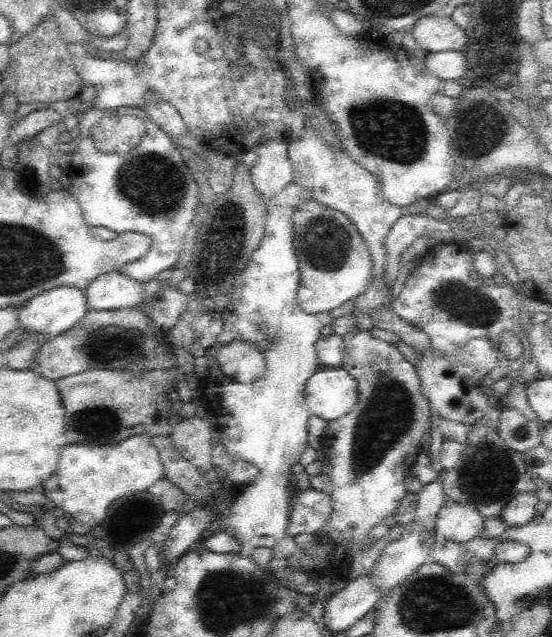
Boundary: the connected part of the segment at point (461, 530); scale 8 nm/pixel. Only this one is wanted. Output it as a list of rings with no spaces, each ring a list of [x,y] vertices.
[[[445,498],[434,532],[445,540],[465,543],[480,536],[483,524],[484,517],[472,504]]]

